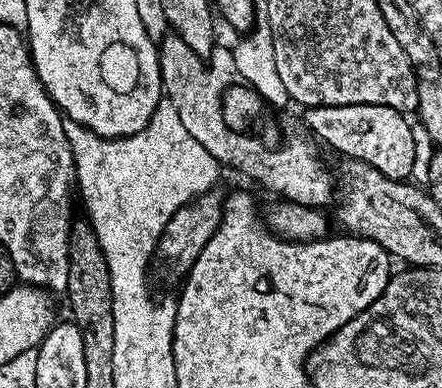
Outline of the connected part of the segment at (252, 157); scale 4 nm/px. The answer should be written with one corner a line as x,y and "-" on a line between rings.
171,34
166,37
165,46
159,48
159,73
163,79
163,96
173,102
173,110
177,110
177,118
185,125
185,130
213,154
220,165
235,163
245,175
259,184
264,184
271,192
276,192
276,197
287,202
305,204
308,206
323,206
331,196
331,176
327,168
315,157
315,152
299,136
287,136
282,140
279,137
279,128
275,124
267,124
259,128
250,136
247,132
239,132
239,108
255,108
261,104
260,97
254,91
239,92
241,77
235,65
235,54
230,47
216,47
209,57
211,68
207,68
208,61
197,55
181,38

